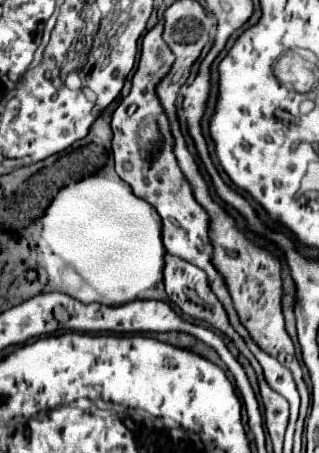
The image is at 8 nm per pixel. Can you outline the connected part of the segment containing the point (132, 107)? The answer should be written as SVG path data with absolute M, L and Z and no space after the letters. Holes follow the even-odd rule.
M157 23L145 37L143 37L143 43L141 43L141 57L139 57L139 65L137 65L137 71L133 75L133 81L131 81L131 93L119 103L119 107L115 109L113 113L113 121L111 121L111 127L113 127L113 157L115 157L115 171L117 175L127 181L133 189L133 193L141 199L145 199L147 203L151 203L157 213L161 215L161 221L163 221L163 243L165 243L165 249L167 253L175 255L175 257L181 257L193 265L197 265L199 269L203 269L209 277L209 287L213 289L213 293L217 295L217 299L223 303L227 315L229 315L229 321L233 325L233 329L245 339L247 347L251 349L251 353L257 357L257 361L261 363L263 367L263 373L265 373L265 379L269 383L271 389L275 389L279 395L283 395L293 413L291 415L297 415L297 409L299 409L299 393L297 393L297 387L295 387L295 381L291 377L291 371L287 371L277 359L273 359L271 355L267 355L253 339L251 335L247 333L247 329L241 325L235 309L233 309L233 303L231 303L231 297L227 293L227 287L223 283L223 277L219 275L219 271L215 271L215 267L211 265L211 245L209 245L209 237L207 237L207 213L197 205L197 201L193 199L193 193L191 193L191 187L189 183L183 179L183 175L179 175L179 165L175 161L175 155L171 151L171 133L169 133L169 123L167 123L167 117L163 115L163 109L159 107L159 99L155 99L155 83L171 69L171 63L173 63L173 55L171 55L171 49L163 43L161 39L161 29L163 25ZM153 115L155 119L161 119L161 149L153 151L149 157L143 157L141 155L141 149L139 149L139 129L141 129L141 121L145 117Z

